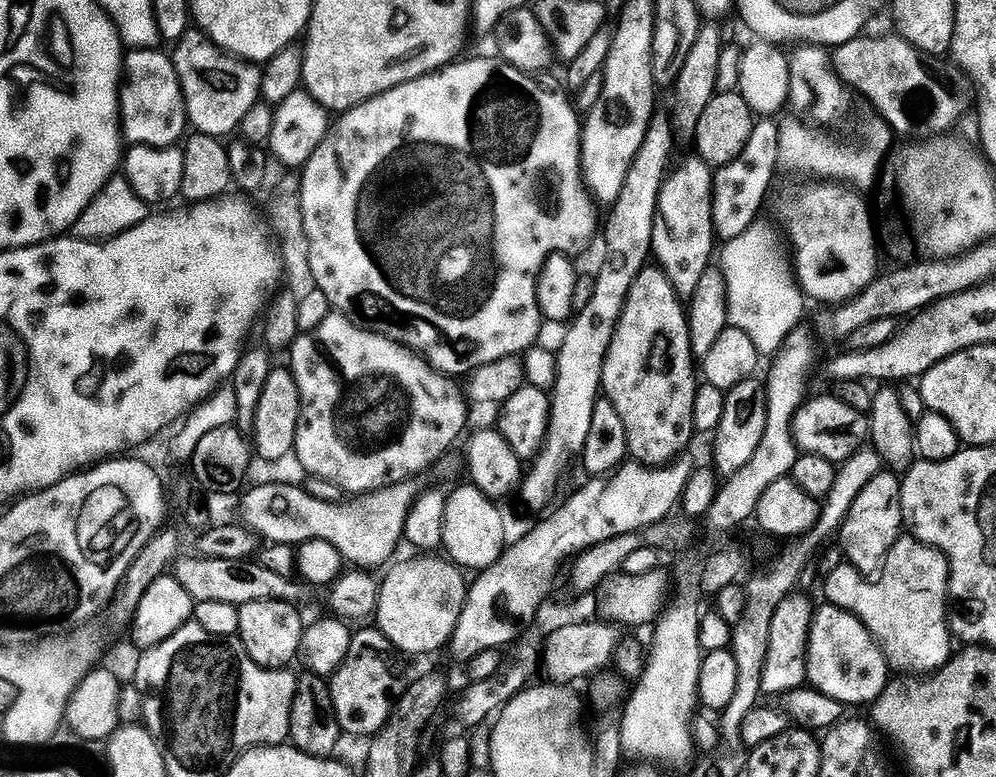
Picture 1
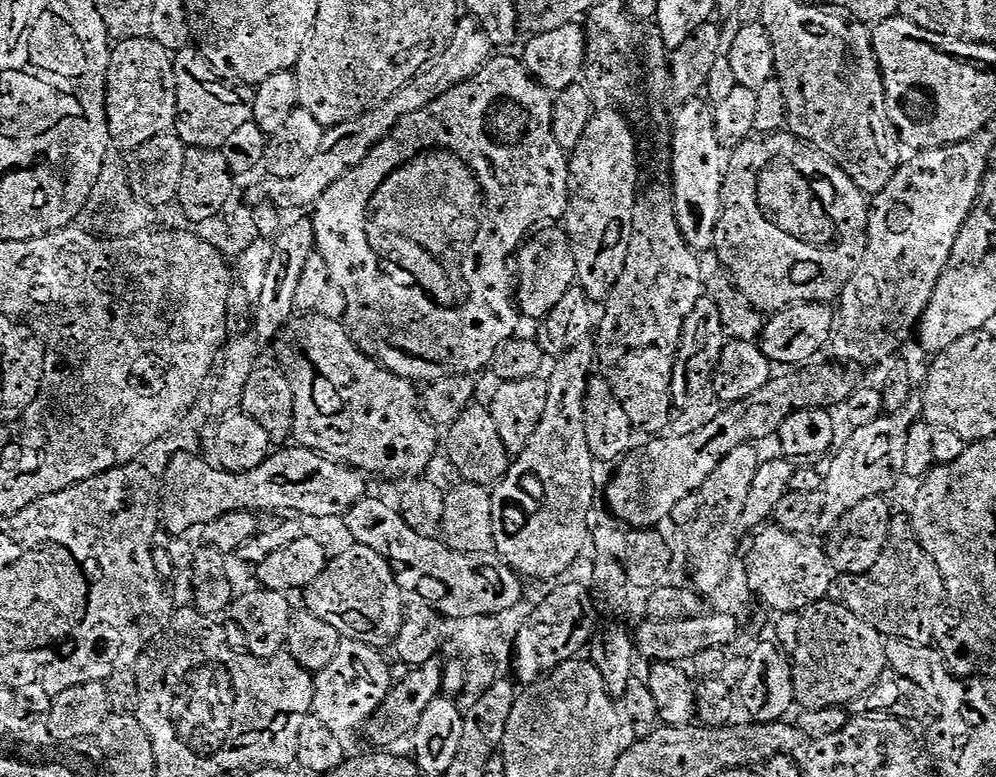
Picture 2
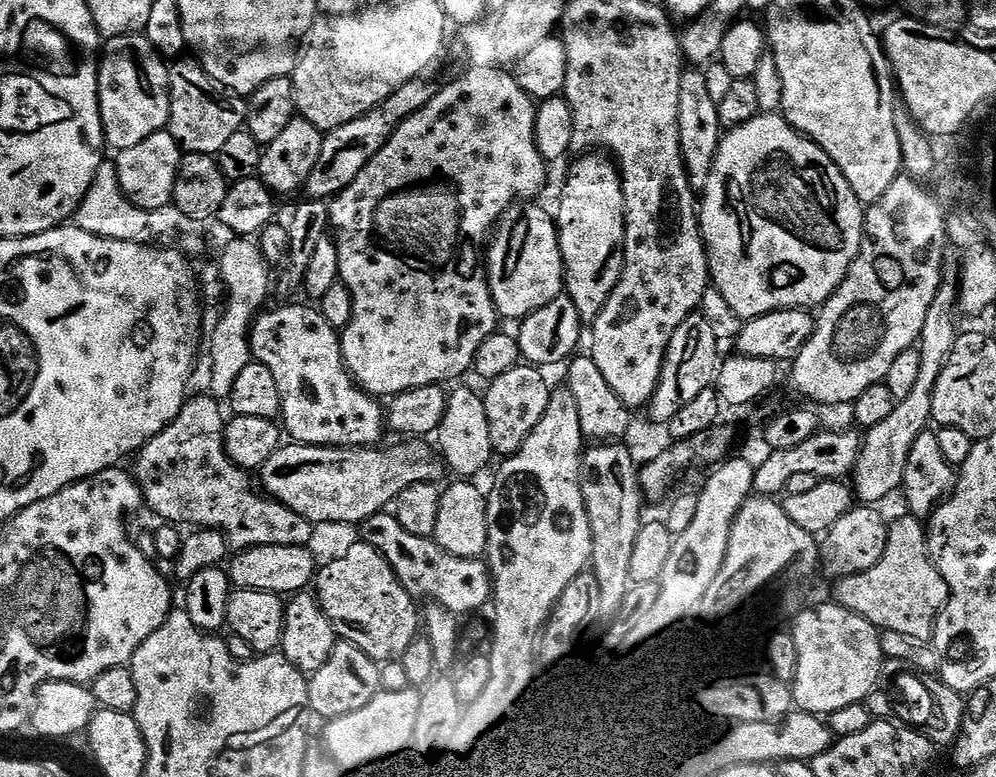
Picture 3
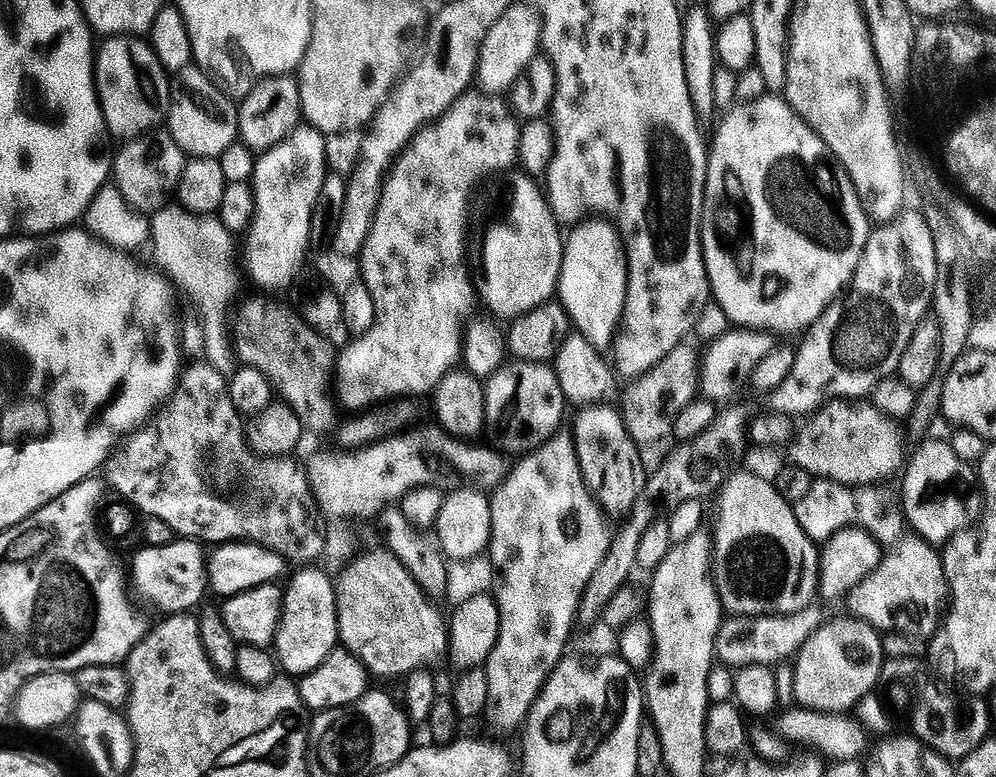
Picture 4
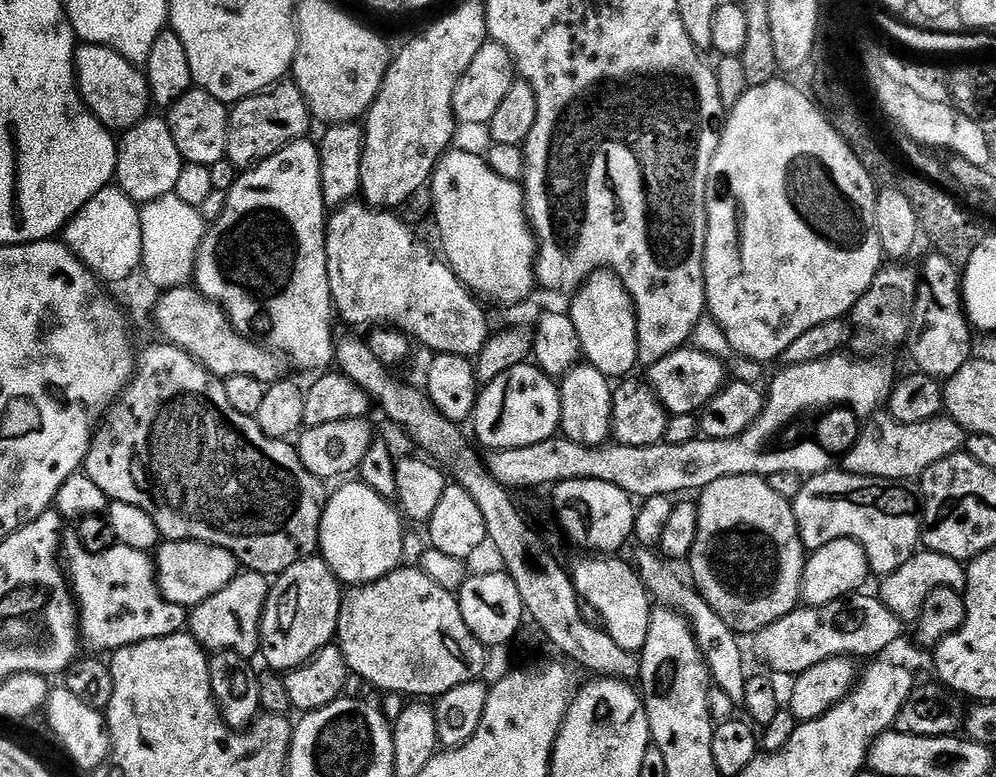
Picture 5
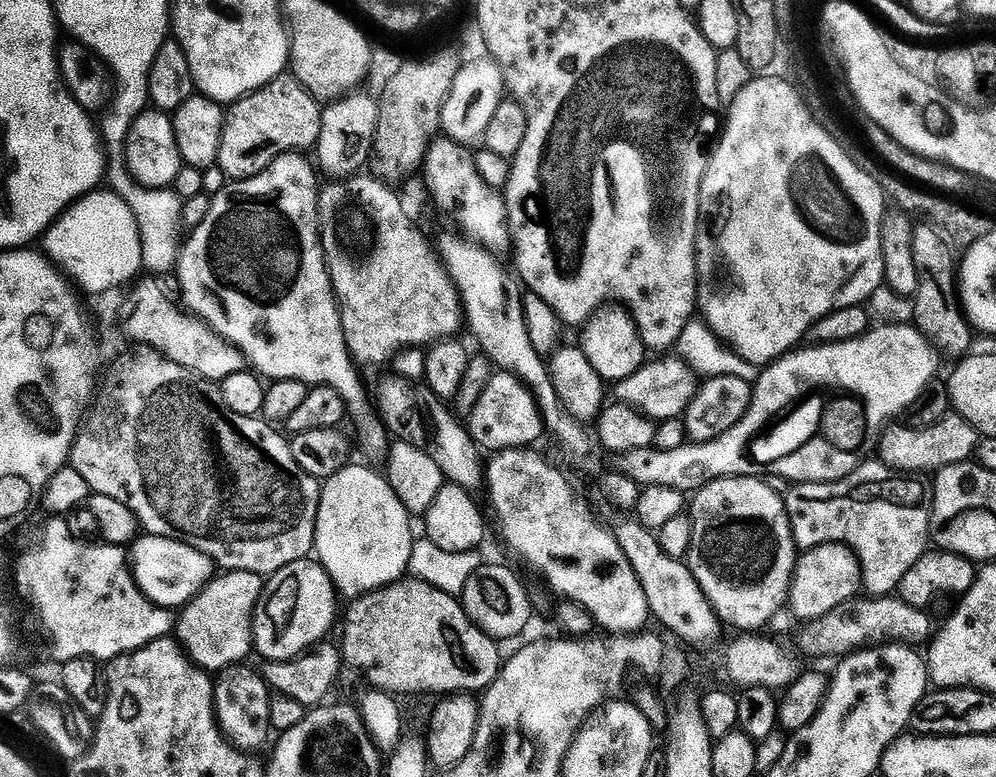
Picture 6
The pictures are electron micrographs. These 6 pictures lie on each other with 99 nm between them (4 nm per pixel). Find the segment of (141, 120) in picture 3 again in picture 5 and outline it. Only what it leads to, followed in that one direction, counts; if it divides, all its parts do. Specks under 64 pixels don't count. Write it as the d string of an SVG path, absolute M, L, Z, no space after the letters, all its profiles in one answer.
M81 43L76 49L76 82L88 109L109 130L130 129L149 115L152 95L147 75L113 48Z

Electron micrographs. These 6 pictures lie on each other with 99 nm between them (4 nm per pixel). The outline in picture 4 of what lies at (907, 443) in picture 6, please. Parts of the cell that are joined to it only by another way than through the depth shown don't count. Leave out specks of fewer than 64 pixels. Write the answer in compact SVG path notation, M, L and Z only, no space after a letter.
M834 399L825 404L819 412L807 421L808 424L799 429L798 435L790 445L792 451L791 463L813 474L822 474L823 479L833 480L844 484L848 488L857 490L865 486L879 485L879 480L892 476L901 471L906 464L906 451L904 452L904 436L900 433L901 425L882 414L870 402L863 399L838 400Z

